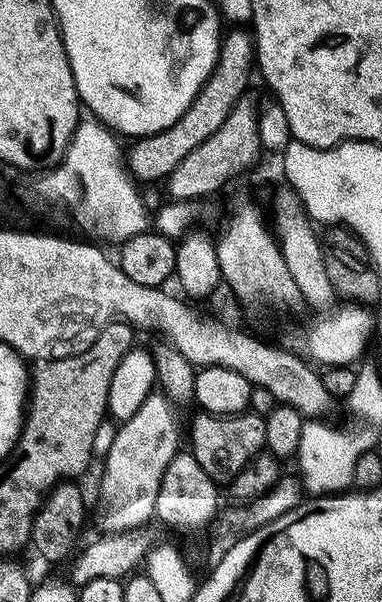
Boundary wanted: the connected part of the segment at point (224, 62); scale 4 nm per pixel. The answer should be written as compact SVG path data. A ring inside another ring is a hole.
M232 26L229 29L229 32L227 29L223 33L214 70L209 74L207 82L198 90L194 102L190 102L186 114L182 114L182 118L178 118L174 126L166 126L166 130L161 132L133 139L129 143L132 145L127 145L126 167L133 181L141 185L152 184L155 180L167 181L170 173L178 166L178 162L182 162L186 154L202 146L202 142L206 142L206 138L210 138L210 134L214 134L214 130L218 130L218 126L226 122L230 110L234 110L238 101L245 99L247 92L244 91L252 80L252 72L254 76L256 58L254 36L244 26Z

